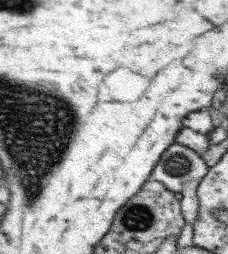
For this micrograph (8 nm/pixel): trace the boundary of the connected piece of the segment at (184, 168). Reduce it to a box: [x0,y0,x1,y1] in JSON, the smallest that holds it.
[151,142,206,226]

